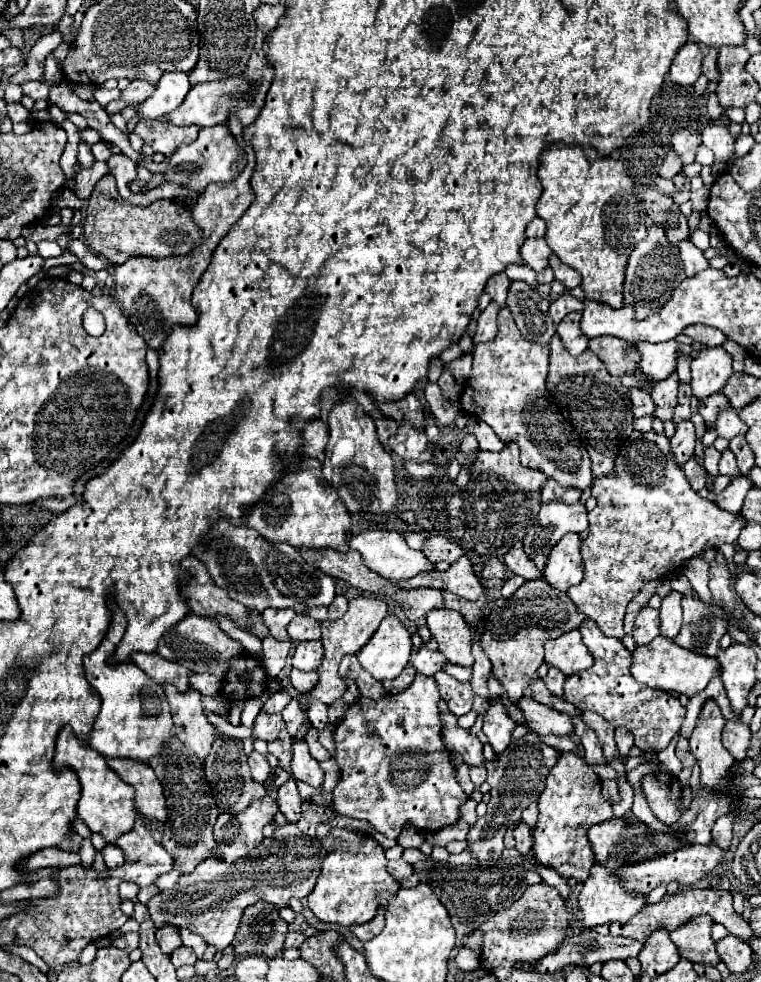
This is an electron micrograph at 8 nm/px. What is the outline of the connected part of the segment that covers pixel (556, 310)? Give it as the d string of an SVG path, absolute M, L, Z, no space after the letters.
M562 294L562 296L558 296L556 300L550 302L548 314L550 314L550 318L554 320L554 324L558 324L558 322L560 322L566 314L570 314L570 312L582 312L582 302L576 300L574 296Z

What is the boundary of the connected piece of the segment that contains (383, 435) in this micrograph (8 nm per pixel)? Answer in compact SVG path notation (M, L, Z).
M388 418L376 420L376 430L378 430L378 438L382 444L386 444L386 440L396 432L396 428L398 428L398 424L394 420L388 420Z

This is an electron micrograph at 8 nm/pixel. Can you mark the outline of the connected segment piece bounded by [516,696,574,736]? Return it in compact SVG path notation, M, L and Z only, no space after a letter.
M524 696L516 706L524 712L526 726L536 734L554 734L554 736L574 734L574 722L572 722L572 716L568 714L562 714L544 704L538 704L528 696Z

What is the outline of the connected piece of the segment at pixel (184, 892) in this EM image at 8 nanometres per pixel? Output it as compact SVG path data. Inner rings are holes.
M296 824L276 828L270 838L264 838L262 846L250 850L244 858L224 862L208 858L196 866L190 874L182 874L172 890L162 890L148 902L150 916L158 928L160 922L172 922L174 926L188 928L204 938L204 942L218 950L232 944L240 926L242 910L258 900L286 906L292 896L306 898L320 874L326 850L316 838L310 838L298 830Z

